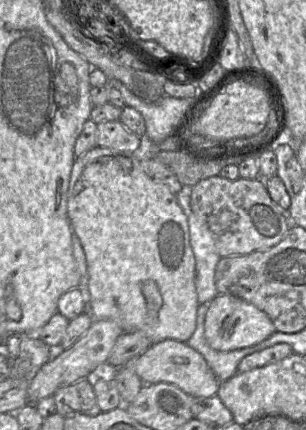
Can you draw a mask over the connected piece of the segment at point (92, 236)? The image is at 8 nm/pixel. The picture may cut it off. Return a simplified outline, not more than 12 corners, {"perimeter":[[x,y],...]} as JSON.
{"perimeter":[[134,152],[72,166],[94,319],[187,342],[195,258]]}

